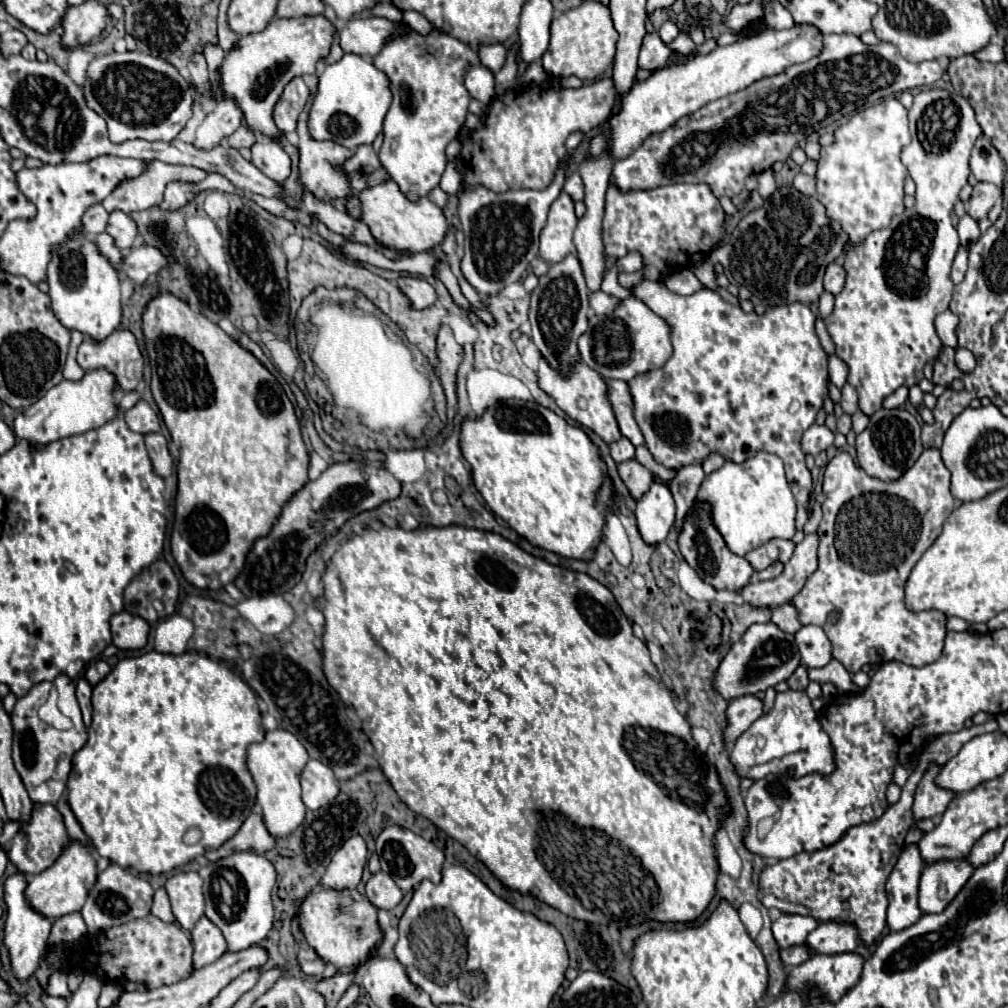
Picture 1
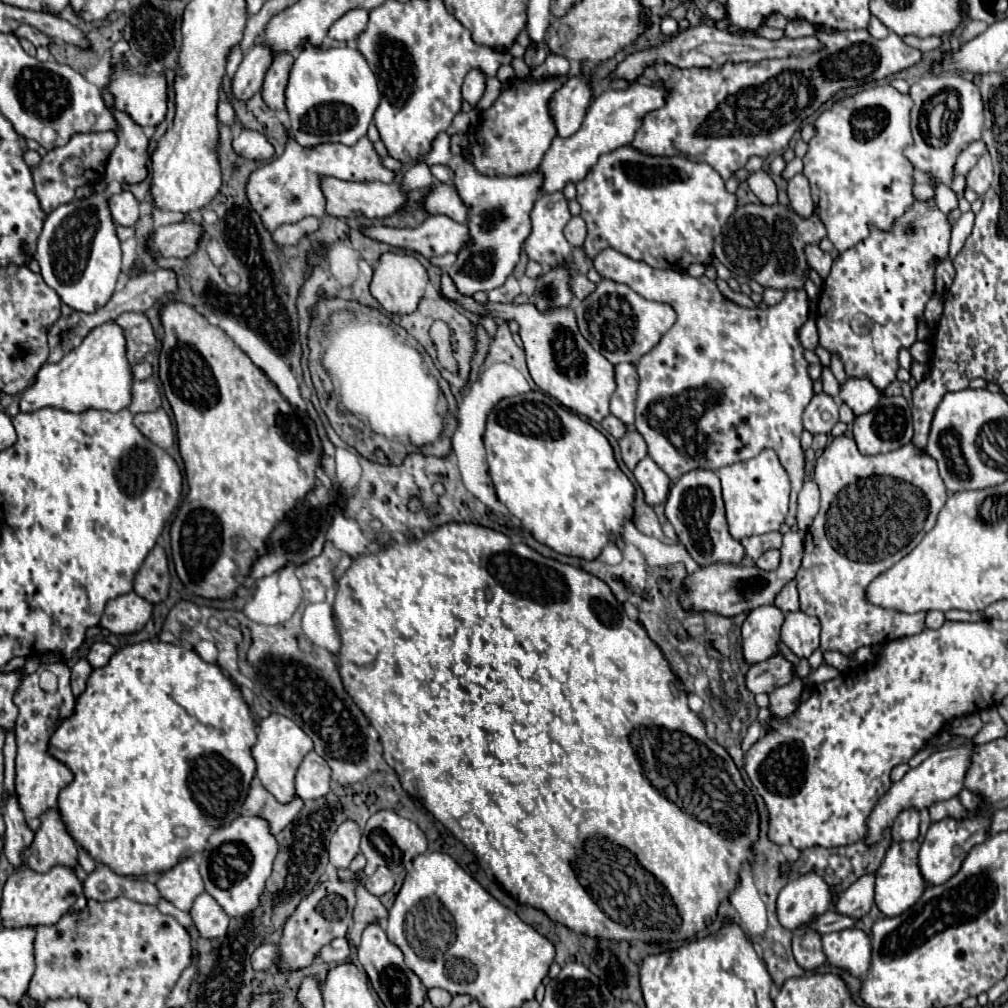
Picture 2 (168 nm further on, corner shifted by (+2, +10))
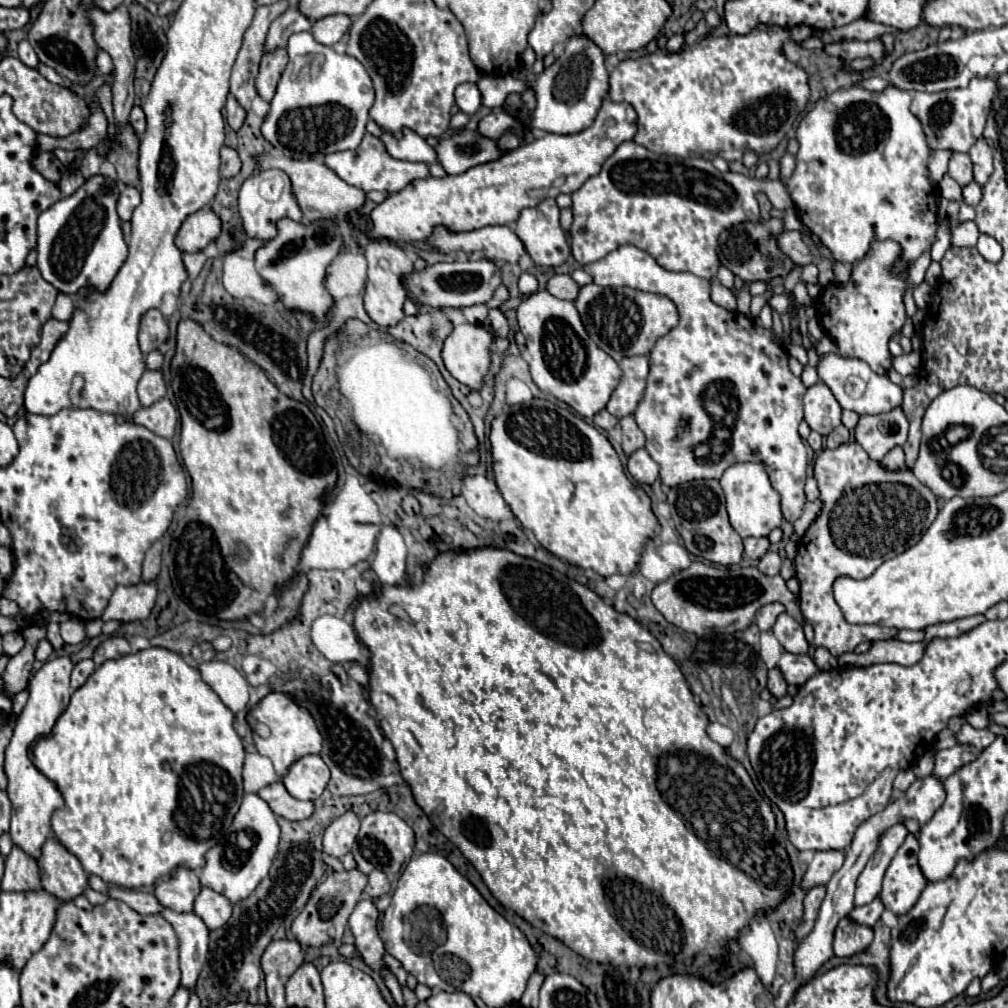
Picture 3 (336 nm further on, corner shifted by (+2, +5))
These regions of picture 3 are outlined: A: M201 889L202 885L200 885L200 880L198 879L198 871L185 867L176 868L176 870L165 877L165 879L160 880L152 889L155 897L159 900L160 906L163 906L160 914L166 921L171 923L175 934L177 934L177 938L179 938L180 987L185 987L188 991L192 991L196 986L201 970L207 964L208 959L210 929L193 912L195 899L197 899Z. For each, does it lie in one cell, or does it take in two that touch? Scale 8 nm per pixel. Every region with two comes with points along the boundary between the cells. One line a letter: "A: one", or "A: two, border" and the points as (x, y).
A: two, border (163, 908), (168, 907), (177, 912), (192, 912)

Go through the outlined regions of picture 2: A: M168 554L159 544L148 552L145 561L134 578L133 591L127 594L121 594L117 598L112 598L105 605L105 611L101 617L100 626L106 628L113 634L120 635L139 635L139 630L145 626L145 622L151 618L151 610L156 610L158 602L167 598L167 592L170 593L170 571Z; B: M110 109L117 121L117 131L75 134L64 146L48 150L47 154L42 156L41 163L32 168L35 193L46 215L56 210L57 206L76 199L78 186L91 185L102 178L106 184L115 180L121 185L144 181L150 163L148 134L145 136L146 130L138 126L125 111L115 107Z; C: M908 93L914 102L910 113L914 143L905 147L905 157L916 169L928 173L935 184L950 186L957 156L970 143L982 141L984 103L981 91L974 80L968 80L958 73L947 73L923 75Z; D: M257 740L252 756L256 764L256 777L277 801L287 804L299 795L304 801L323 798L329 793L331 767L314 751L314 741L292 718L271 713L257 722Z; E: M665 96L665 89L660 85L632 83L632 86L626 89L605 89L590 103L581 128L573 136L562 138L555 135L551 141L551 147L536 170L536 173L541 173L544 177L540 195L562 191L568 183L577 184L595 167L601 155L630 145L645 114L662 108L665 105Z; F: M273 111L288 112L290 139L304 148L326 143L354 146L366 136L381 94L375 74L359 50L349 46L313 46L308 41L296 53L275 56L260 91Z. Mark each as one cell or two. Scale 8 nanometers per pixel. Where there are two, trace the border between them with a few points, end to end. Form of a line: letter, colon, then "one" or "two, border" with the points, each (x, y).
A: two, border (133, 591), (144, 597), (155, 607)
B: two, border (115, 131), (114, 134), (117, 140), (108, 154), (103, 177)
C: one
D: two, border (313, 751), (311, 750), (300, 761), (294, 773), (293, 783), (296, 794)
E: one
F: two, border (296, 53), (292, 66), (288, 71), (286, 87), (284, 89), (284, 107), (286, 109)

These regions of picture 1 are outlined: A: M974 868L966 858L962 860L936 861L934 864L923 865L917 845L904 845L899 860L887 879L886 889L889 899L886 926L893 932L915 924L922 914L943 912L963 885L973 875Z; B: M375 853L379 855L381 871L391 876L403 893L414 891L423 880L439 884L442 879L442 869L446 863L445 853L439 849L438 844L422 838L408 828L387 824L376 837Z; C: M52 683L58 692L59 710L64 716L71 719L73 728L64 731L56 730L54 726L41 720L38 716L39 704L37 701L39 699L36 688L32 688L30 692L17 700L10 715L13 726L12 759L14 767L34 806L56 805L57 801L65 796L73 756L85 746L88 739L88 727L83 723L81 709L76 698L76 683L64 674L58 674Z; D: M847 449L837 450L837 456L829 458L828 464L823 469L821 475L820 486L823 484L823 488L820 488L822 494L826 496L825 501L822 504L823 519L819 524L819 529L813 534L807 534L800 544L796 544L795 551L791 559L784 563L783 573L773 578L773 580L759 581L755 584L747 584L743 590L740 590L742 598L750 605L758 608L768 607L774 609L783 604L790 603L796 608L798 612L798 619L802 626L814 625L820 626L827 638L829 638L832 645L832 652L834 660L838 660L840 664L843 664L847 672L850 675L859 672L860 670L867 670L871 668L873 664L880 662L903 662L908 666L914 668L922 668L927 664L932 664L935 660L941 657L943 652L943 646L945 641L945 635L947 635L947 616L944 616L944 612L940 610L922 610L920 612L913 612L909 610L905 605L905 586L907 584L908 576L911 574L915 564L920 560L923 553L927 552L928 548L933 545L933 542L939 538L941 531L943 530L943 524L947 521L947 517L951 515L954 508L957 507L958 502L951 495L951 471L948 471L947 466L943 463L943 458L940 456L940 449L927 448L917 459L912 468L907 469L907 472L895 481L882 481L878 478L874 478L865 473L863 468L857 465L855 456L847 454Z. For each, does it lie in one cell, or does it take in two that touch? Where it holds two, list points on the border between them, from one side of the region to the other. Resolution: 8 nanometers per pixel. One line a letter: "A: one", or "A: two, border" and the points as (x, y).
A: two, border (924, 865), (920, 872), (917, 889), (917, 904), (922, 913)
B: one
C: one
D: two, border (817, 532), (817, 566), (790, 602)

